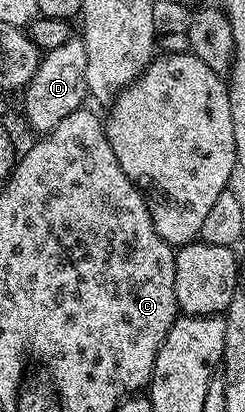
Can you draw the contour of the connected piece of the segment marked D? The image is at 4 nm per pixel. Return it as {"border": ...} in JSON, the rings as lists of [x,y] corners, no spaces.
{"border":[[[73,35],[61,47],[46,50],[39,60],[39,69],[33,79],[22,90],[23,113],[27,121],[36,129],[36,134],[52,133],[65,119],[65,115],[73,115],[73,111],[84,108],[88,100],[87,80],[85,79],[85,43],[82,36]]]}

